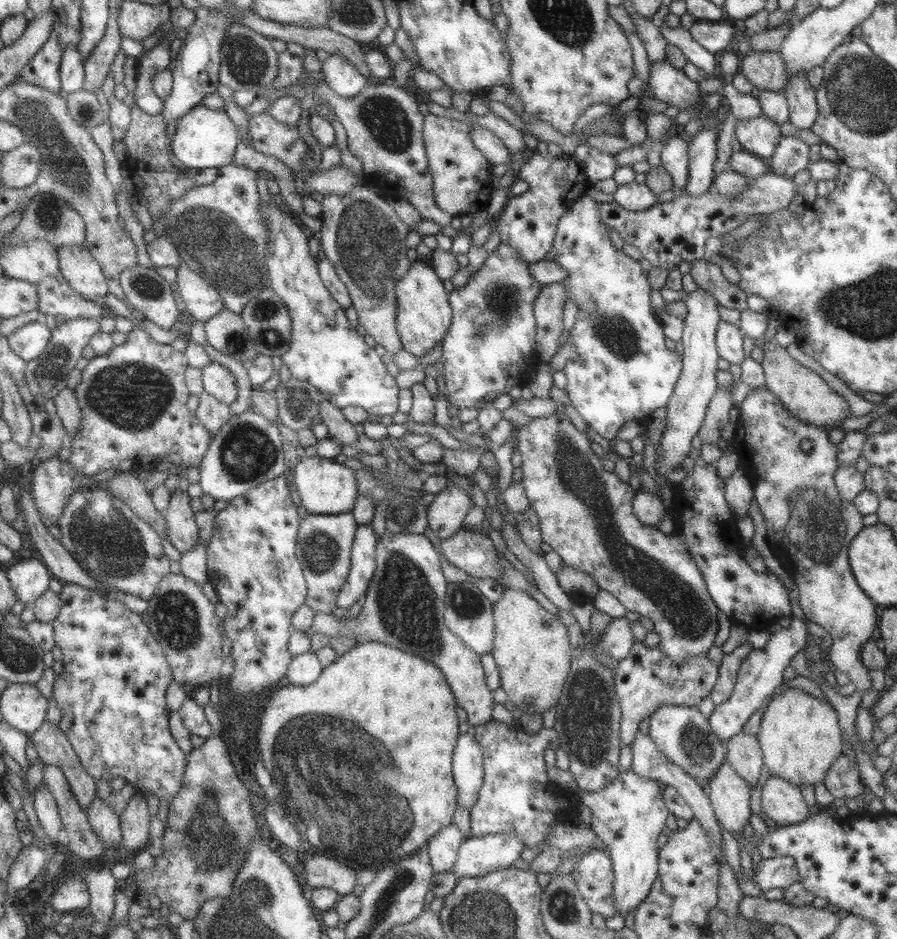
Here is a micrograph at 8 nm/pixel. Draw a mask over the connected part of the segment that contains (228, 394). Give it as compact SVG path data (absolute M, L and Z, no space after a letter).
M210 361L201 368L202 390L208 392L221 404L229 405L237 396L235 377L221 364Z

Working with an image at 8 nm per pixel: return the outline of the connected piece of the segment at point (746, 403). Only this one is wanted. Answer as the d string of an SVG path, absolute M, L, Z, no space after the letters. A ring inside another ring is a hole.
M765 386L756 387L749 391L745 398L739 403L739 415L735 420L735 429L732 434L732 438L729 442L732 444L733 451L738 455L739 467L741 467L748 475L749 482L752 483L752 496L755 498L757 508L763 517L765 522L766 539L767 544L770 547L772 554L777 556L777 560L781 560L785 566L789 564L789 577L794 582L798 590L798 605L800 606L806 620L815 622L828 631L831 638L831 645L828 648L827 661L831 662L831 665L840 672L844 673L849 678L849 683L855 686L856 690L862 695L868 690L873 690L868 676L868 669L864 664L859 661L858 650L861 644L869 641L869 636L873 632L873 628L876 628L875 622L875 604L872 600L859 588L855 577L853 576L850 564L848 561L848 546L851 539L864 527L862 521L862 514L853 506L852 501L843 500L839 496L838 490L834 485L833 475L836 469L837 463L837 445L832 444L827 437L827 432L822 427L816 427L803 421L800 421L796 416L793 416L782 404L782 402L772 392L769 392ZM801 440L810 440L812 446L811 449L806 452L801 450Z

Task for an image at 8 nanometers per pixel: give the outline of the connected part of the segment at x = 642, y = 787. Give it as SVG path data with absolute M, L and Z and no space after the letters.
M630 768L619 771L605 788L576 795L577 803L591 811L590 829L602 841L612 860L614 907L616 914L622 917L647 896L657 878L658 848L655 844L668 815L661 798L662 789L663 785L655 779L640 777Z

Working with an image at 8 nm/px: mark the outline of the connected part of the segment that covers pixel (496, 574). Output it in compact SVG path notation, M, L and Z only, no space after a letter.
M461 528L449 538L440 539L440 549L448 564L463 570L467 576L500 580L500 554L487 534Z

